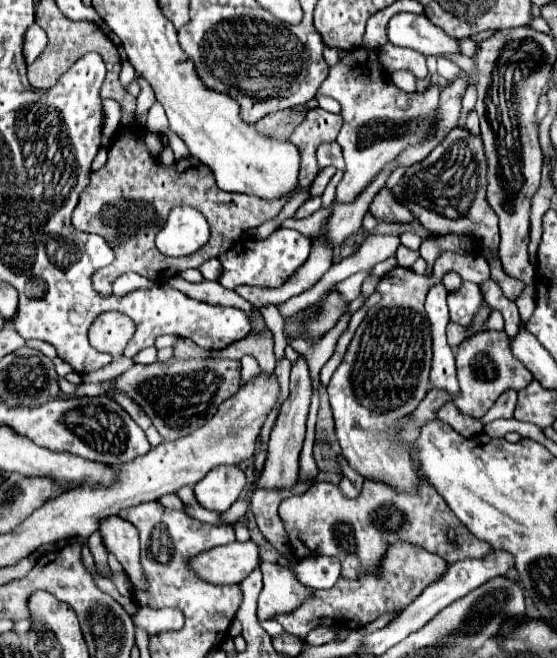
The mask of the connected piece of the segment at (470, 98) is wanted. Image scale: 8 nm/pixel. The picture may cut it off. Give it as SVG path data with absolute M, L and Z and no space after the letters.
M467 93L465 97L463 97L463 109L461 109L461 117L459 117L459 127L465 127L465 119L467 119L467 115L473 111L473 105L475 105L475 93Z

